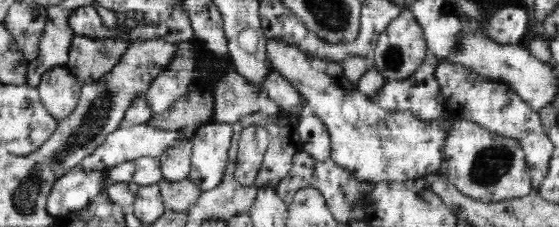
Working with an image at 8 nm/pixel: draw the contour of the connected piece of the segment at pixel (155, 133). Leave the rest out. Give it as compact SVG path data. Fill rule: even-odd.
M125 122L122 124L117 131L113 131L113 133L110 133L107 136L107 141L101 145L101 148L93 154L89 154L89 157L85 157L85 160L80 164L79 167L81 167L81 170L85 171L85 173L91 173L91 172L103 172L109 169L112 169L113 167L116 167L117 165L134 161L140 158L153 158L153 160L157 160L161 154L163 154L163 151L167 149L167 146L176 138L176 135L179 132L189 132L189 131L173 131L173 130L166 130L157 128L157 126L153 126L149 123L147 124L136 124L135 122Z

